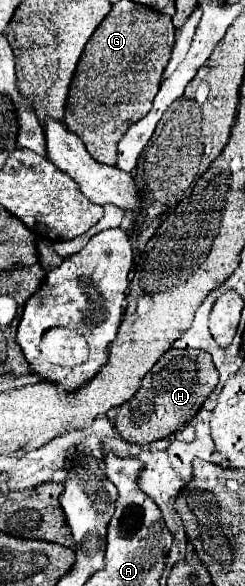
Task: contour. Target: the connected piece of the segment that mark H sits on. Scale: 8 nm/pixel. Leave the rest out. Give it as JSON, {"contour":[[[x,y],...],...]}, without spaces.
{"contour":[[[171,348],[141,380],[137,394],[123,406],[117,406],[115,428],[125,442],[151,444],[181,430],[189,418],[193,418],[203,406],[205,398],[215,390],[219,374],[213,366],[211,354],[203,350],[177,350]]]}

